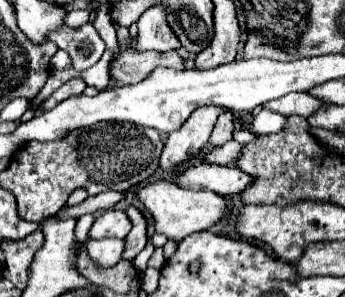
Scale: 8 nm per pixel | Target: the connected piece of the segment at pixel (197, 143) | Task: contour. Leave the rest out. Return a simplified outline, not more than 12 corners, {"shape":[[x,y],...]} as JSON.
{"shape":[[225,107],[193,111],[167,137],[161,167],[173,171],[205,147]]}

